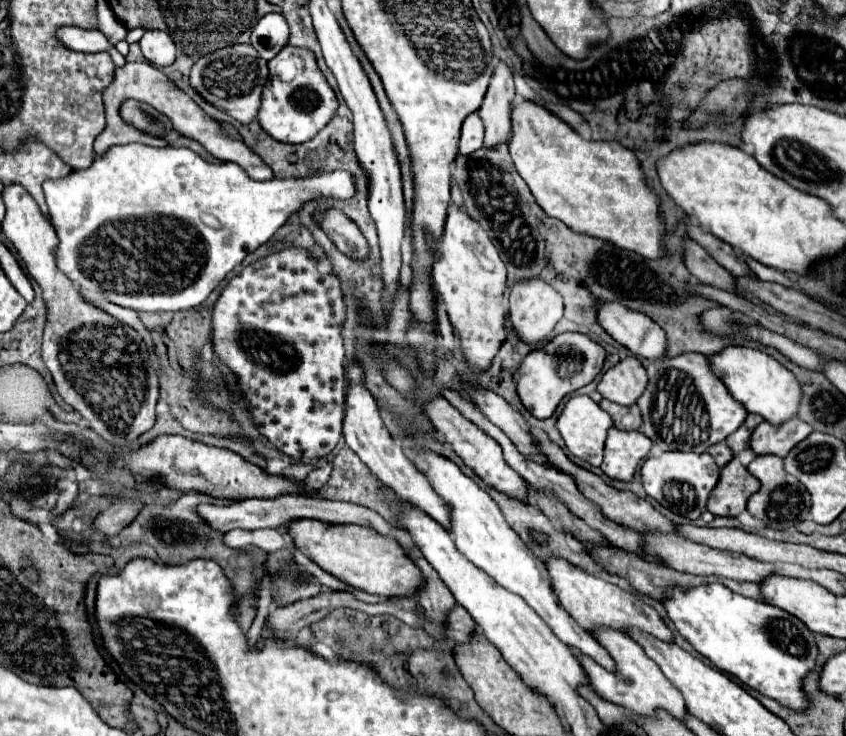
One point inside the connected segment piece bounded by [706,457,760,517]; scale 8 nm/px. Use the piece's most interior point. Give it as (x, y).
(729, 498)

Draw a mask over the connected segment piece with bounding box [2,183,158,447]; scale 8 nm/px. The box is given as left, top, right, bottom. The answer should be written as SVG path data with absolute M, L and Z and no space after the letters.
M12 183L4 187L2 197L6 205L2 233L14 243L30 275L44 289L48 323L44 329L42 359L54 377L58 393L112 445L122 447L134 441L156 419L158 375L150 365L148 345L132 327L120 325L114 317L84 301L72 281L56 269L56 233L32 195L22 185Z

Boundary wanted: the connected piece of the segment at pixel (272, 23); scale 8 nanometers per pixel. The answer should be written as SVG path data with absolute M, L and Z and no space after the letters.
M266 13L254 27L250 43L252 47L270 61L286 43L290 37L290 27L282 13Z

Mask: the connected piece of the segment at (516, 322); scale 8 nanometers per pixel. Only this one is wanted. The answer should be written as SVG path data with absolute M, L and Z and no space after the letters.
M542 279L520 281L510 289L510 323L524 343L542 343L562 319L562 297Z

